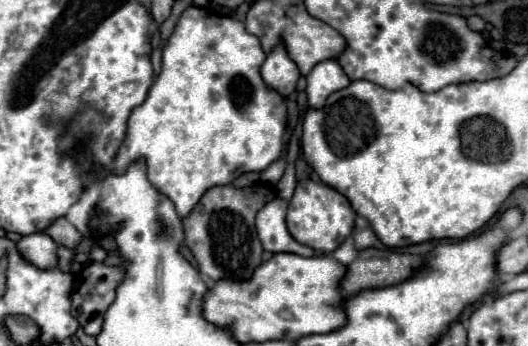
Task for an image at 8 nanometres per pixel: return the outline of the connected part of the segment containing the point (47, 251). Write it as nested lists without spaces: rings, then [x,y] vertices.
[[[47,233],[25,235],[19,241],[21,255],[39,269],[57,267],[57,243]]]

